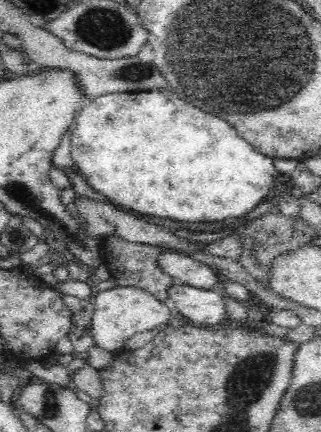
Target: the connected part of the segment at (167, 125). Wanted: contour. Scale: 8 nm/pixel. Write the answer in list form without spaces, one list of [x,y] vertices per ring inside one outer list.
[[[152,89],[151,91],[136,92],[109,92],[95,98],[87,108],[81,110],[77,122],[72,126],[69,142],[71,146],[71,160],[74,168],[87,184],[96,190],[96,195],[105,195],[109,202],[122,209],[131,209],[143,215],[151,215],[160,219],[170,219],[181,222],[212,223],[224,221],[227,218],[241,218],[245,214],[263,202],[275,184],[277,175],[274,167],[274,159],[257,151],[251,144],[248,144],[231,124],[221,118],[215,118],[187,102],[183,102],[175,92],[169,90]]]

